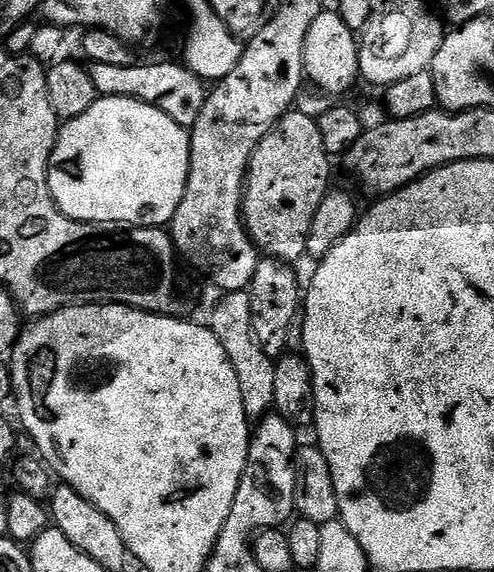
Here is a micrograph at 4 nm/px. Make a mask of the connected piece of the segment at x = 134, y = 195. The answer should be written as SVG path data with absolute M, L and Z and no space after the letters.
M106 95L99 97L83 117L75 117L68 120L58 130L57 144L53 150L53 155L49 158L49 188L53 194L53 200L57 202L57 208L68 219L77 219L81 223L96 223L98 225L128 225L134 227L160 227L172 224L175 217L175 209L179 209L179 201L183 201L183 193L187 185L189 176L189 144L191 135L186 128L180 127L167 113L163 113L157 107L152 107L146 103L141 103L138 99L124 99L123 97L111 97Z

